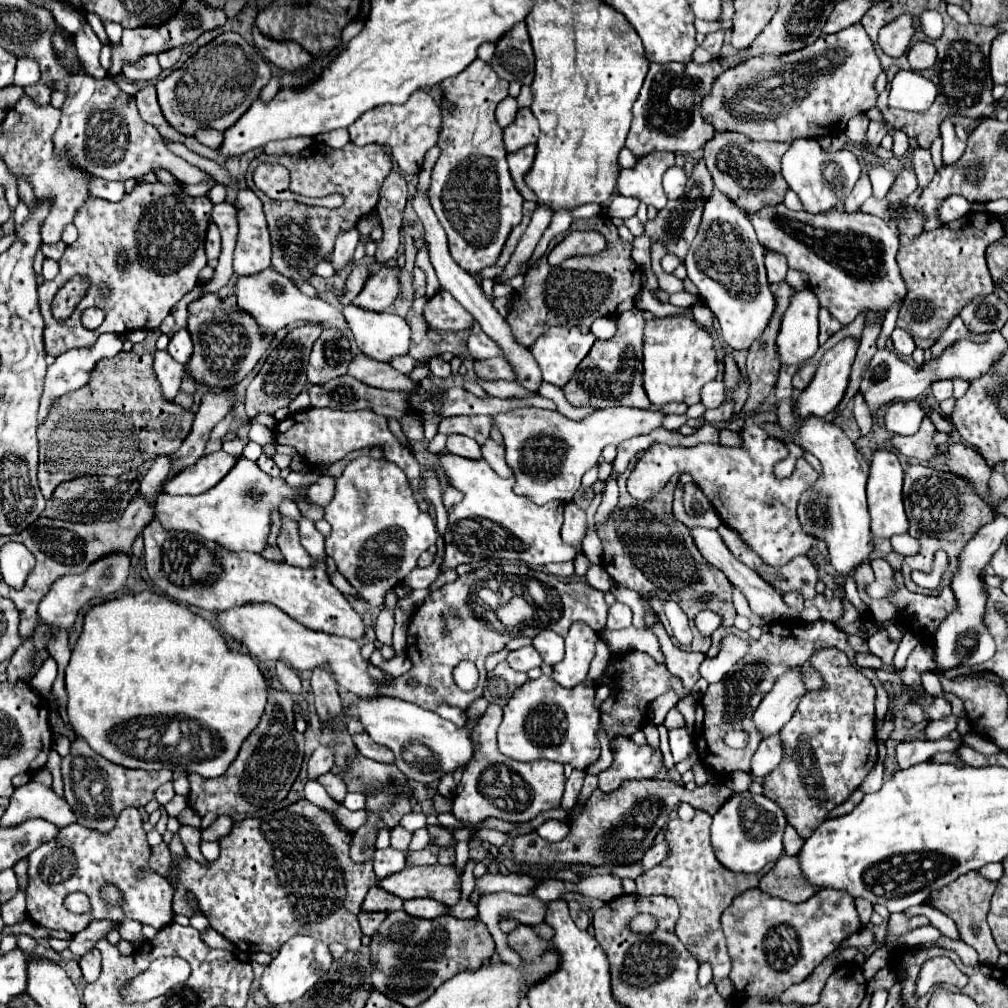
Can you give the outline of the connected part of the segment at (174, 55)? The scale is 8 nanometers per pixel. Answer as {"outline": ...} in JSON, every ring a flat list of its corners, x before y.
{"outline":[[174,47,174,49,168,49,166,53,162,53,162,55,158,55,158,61,160,61,160,67,164,69,164,71,168,71,168,69,172,69,174,65,176,65,176,61,180,59,180,49,178,47]]}

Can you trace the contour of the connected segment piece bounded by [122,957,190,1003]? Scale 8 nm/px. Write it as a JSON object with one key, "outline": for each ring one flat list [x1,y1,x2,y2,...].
{"outline":[[162,957,156,959,148,967,148,971,130,981,122,991,122,995,128,1003,148,1001,164,995,176,985,182,985,188,977,190,977,190,965,182,961,182,957]]}

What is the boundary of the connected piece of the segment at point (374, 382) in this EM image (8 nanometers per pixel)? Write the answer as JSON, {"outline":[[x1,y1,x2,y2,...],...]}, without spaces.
{"outline":[[364,353,352,355,352,359,348,363,348,375,352,375,354,379,358,379,366,385,380,387,380,389,390,389,390,391,394,389,394,391,414,393,416,385,418,385,418,383,410,381,406,375,392,369,388,363,374,361,372,357,366,357]]}

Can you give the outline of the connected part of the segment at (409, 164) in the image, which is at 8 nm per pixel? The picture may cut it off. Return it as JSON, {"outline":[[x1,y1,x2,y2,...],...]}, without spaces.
{"outline":[[416,91,402,105,380,105,376,109,370,109,358,121,354,121,348,127,348,131,350,131,352,143,356,143,356,145,382,143,384,147,390,149,392,159,398,163,398,167,404,173,418,173,422,167,424,153,430,147,434,147,436,139,438,139,440,107,426,91]]}

